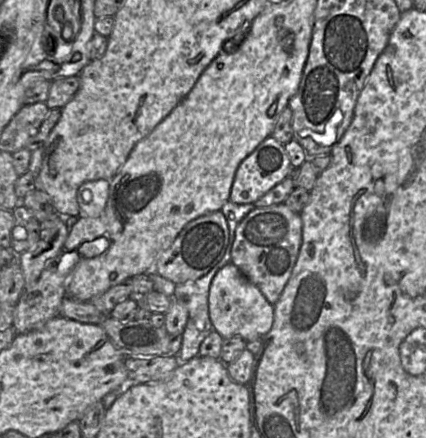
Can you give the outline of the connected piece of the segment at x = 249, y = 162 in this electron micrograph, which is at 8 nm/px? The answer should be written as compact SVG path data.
M267 137L239 165L230 193L235 204L254 204L289 176L290 158L284 145Z

